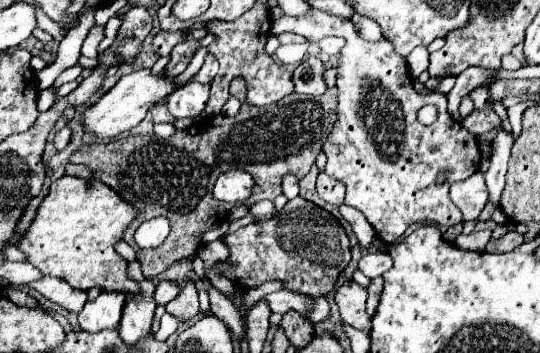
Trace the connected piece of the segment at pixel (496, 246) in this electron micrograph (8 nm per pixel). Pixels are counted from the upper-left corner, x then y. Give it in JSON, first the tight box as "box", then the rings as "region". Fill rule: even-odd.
{"box":[486,231,524,253],"region":[[[508,231],[508,233],[506,233],[502,239],[498,239],[498,241],[490,239],[490,243],[486,245],[486,251],[488,251],[488,253],[506,253],[506,251],[516,249],[522,241],[524,241],[524,239],[522,239],[522,235],[520,235],[518,231]]]}

